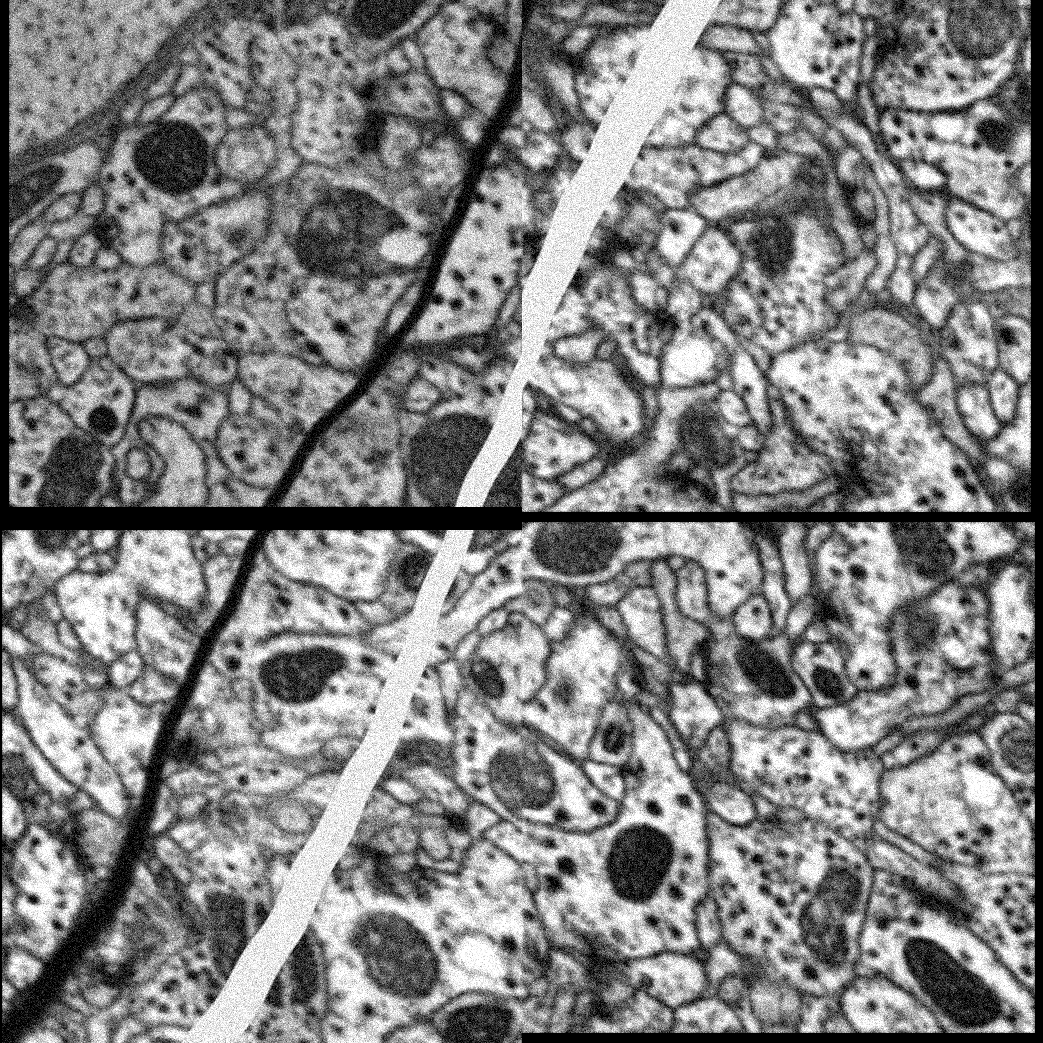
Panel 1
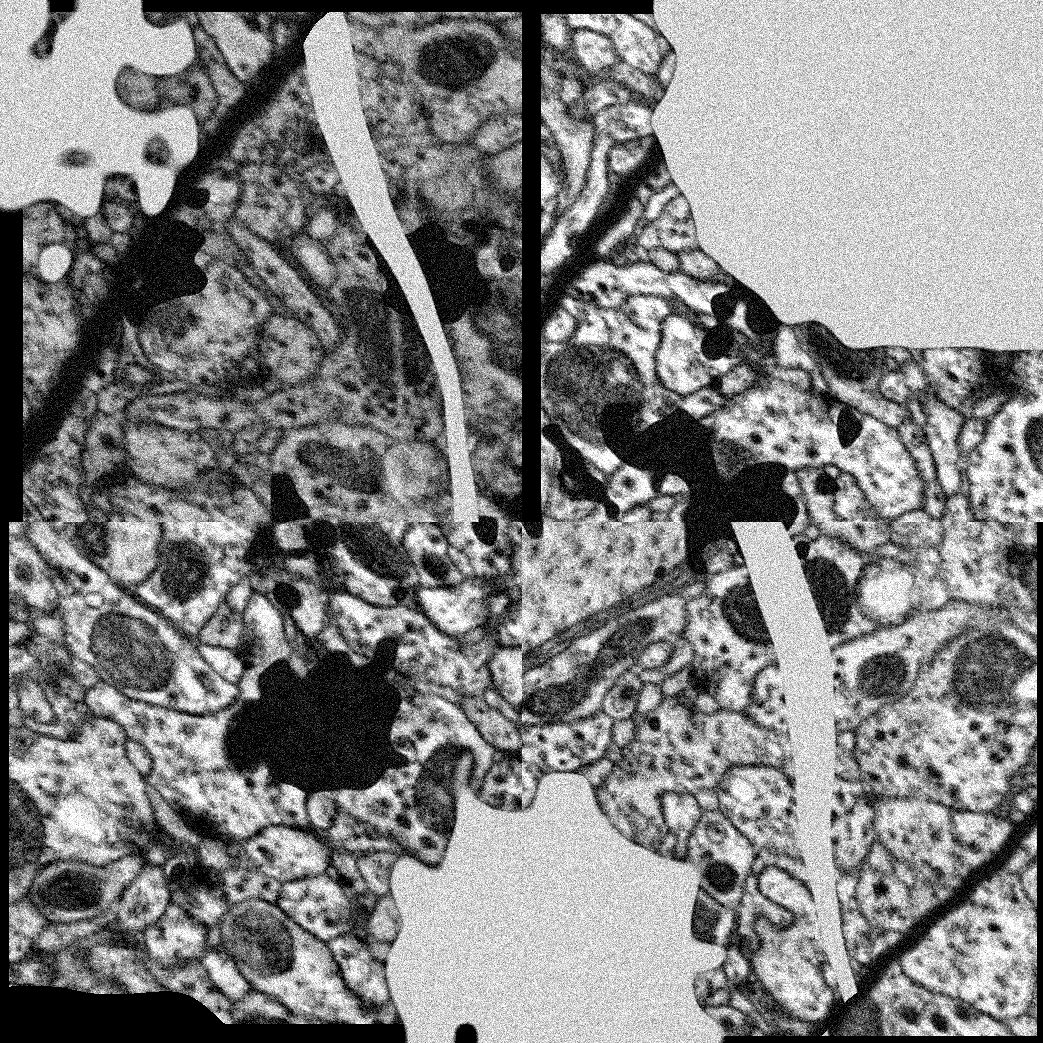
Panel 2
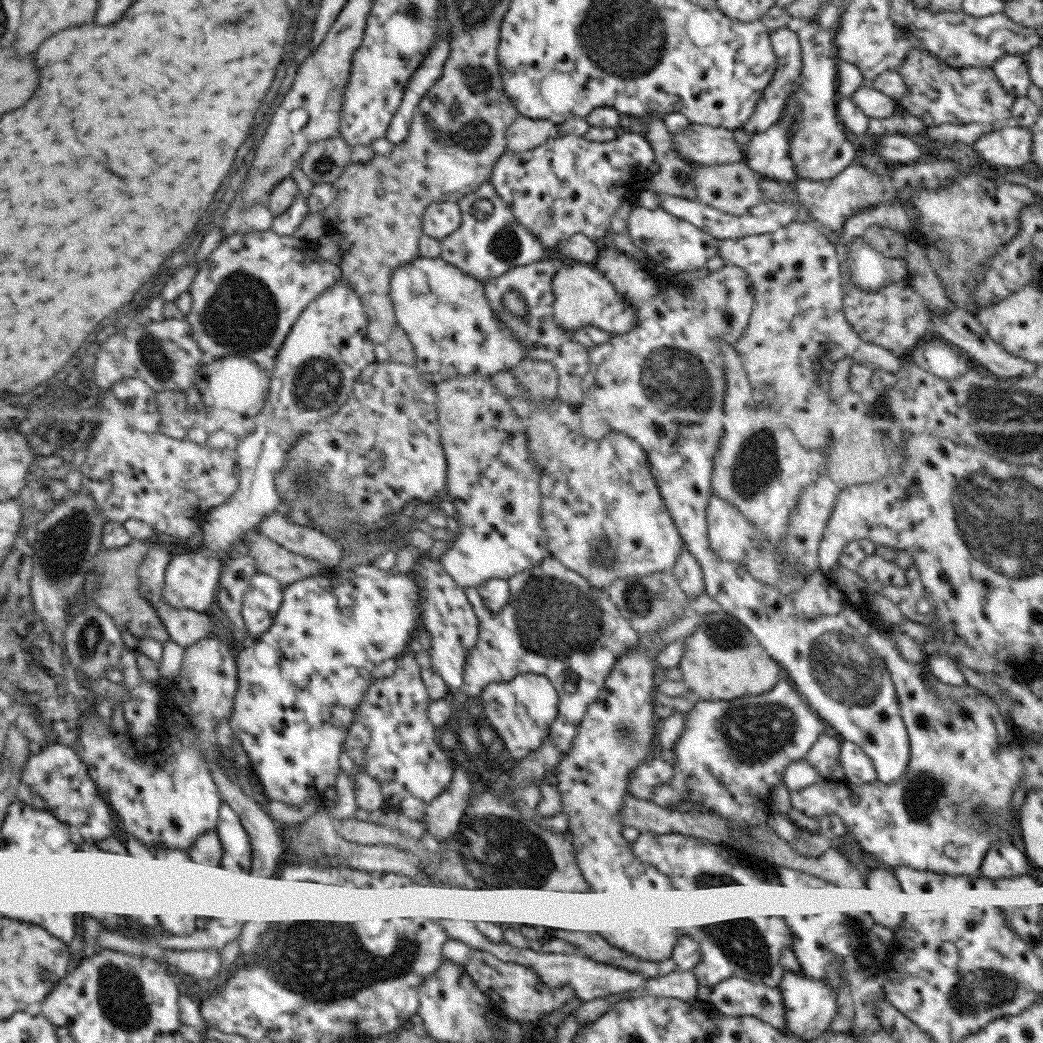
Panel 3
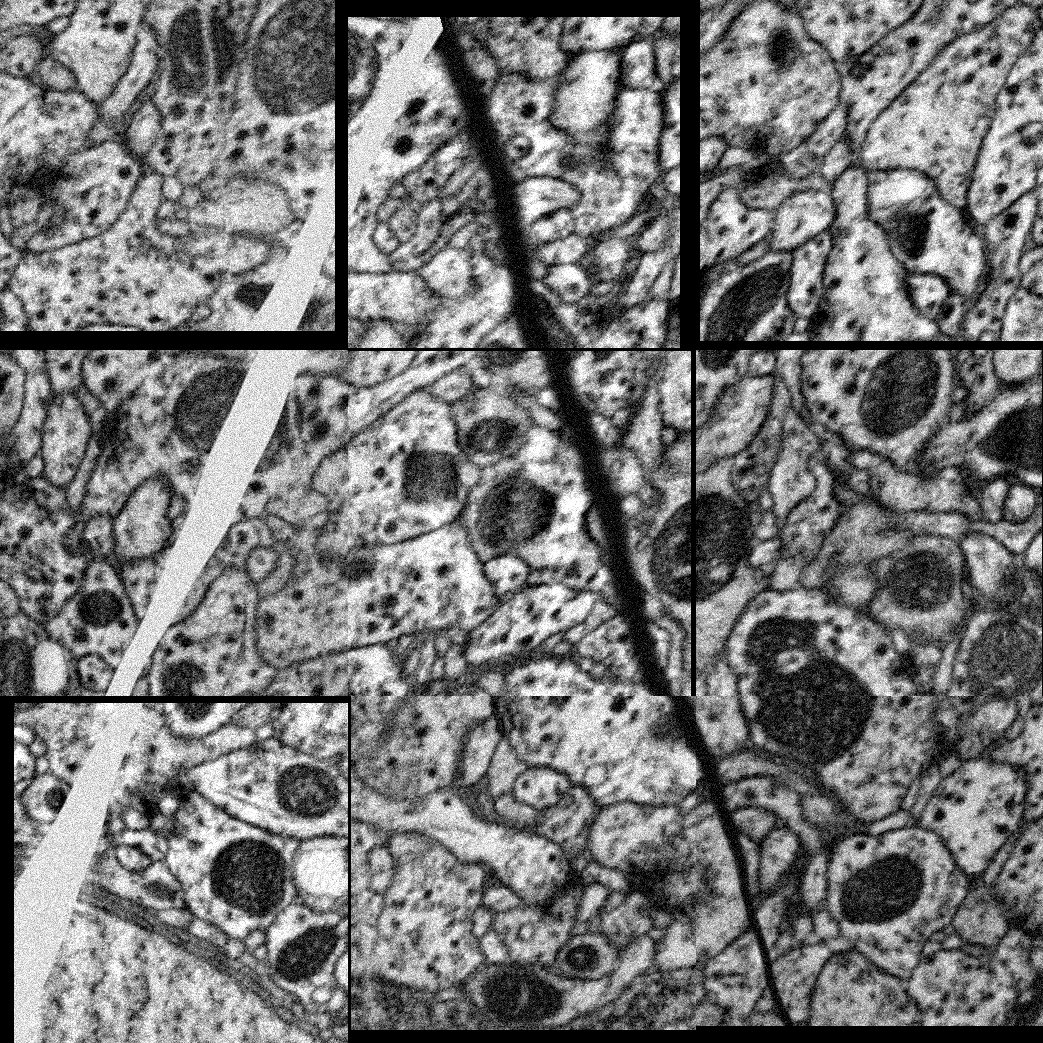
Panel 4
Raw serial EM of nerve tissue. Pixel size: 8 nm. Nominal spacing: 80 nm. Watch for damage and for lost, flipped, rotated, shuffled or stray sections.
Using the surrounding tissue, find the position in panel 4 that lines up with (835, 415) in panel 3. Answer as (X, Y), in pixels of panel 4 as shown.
(217, 230)

